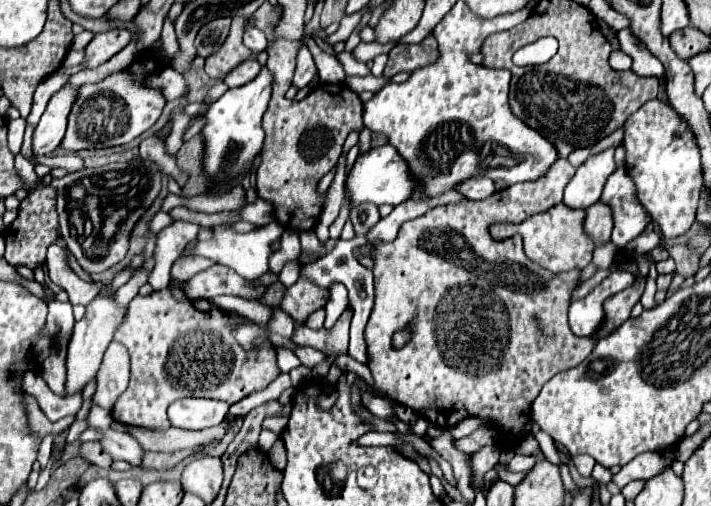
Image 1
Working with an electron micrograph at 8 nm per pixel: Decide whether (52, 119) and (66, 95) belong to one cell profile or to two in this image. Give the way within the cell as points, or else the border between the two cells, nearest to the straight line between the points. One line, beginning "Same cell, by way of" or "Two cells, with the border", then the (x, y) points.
Same cell, by way of (53, 119)

